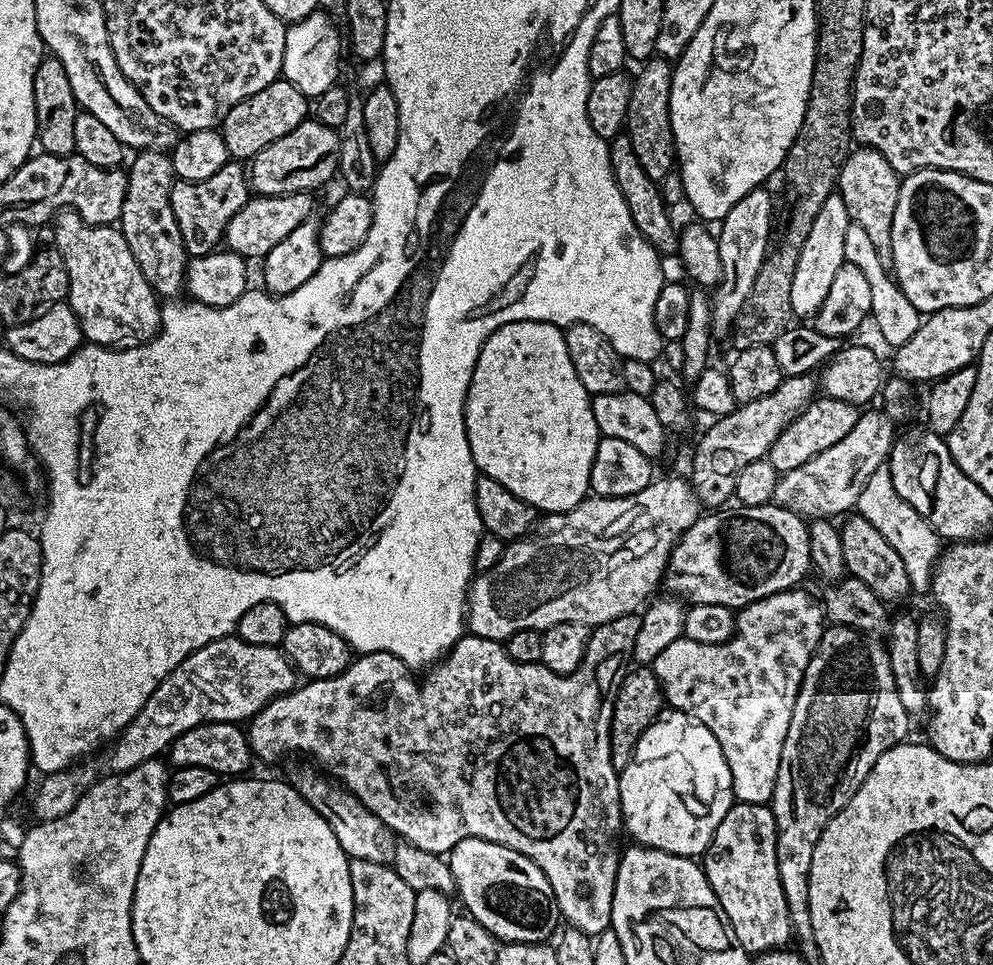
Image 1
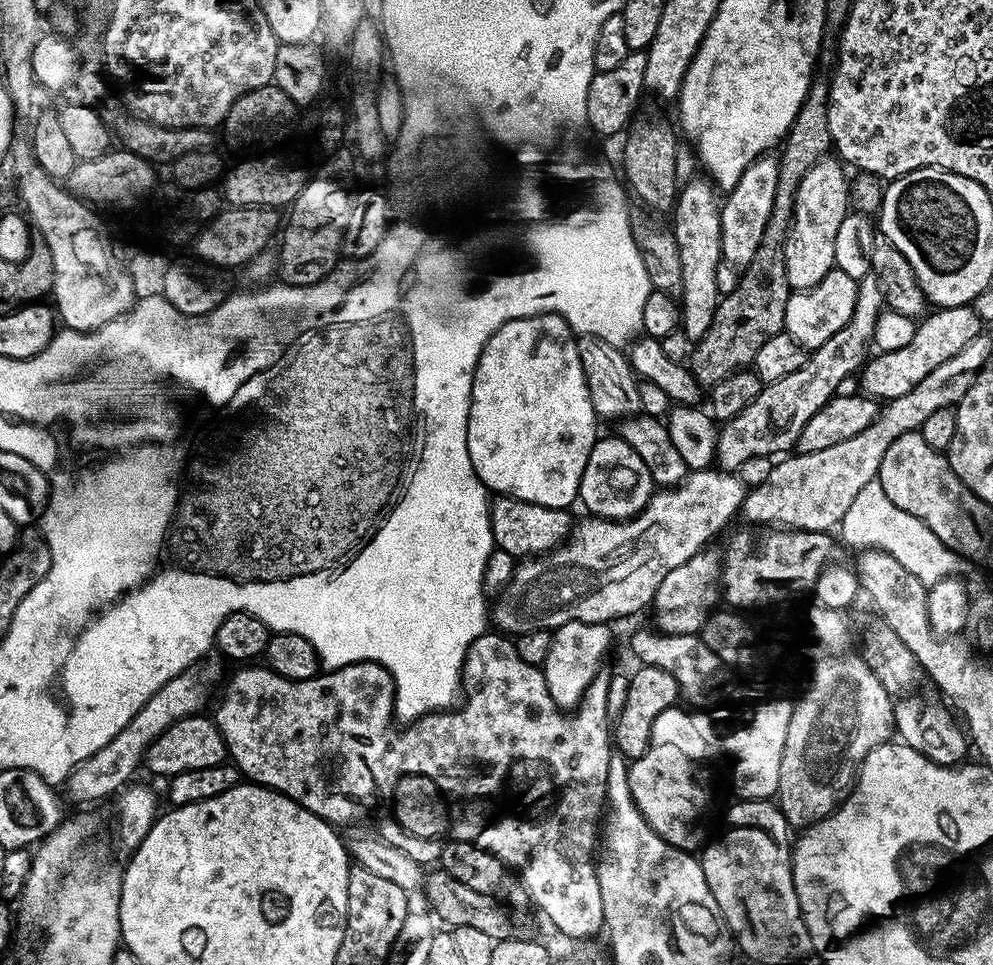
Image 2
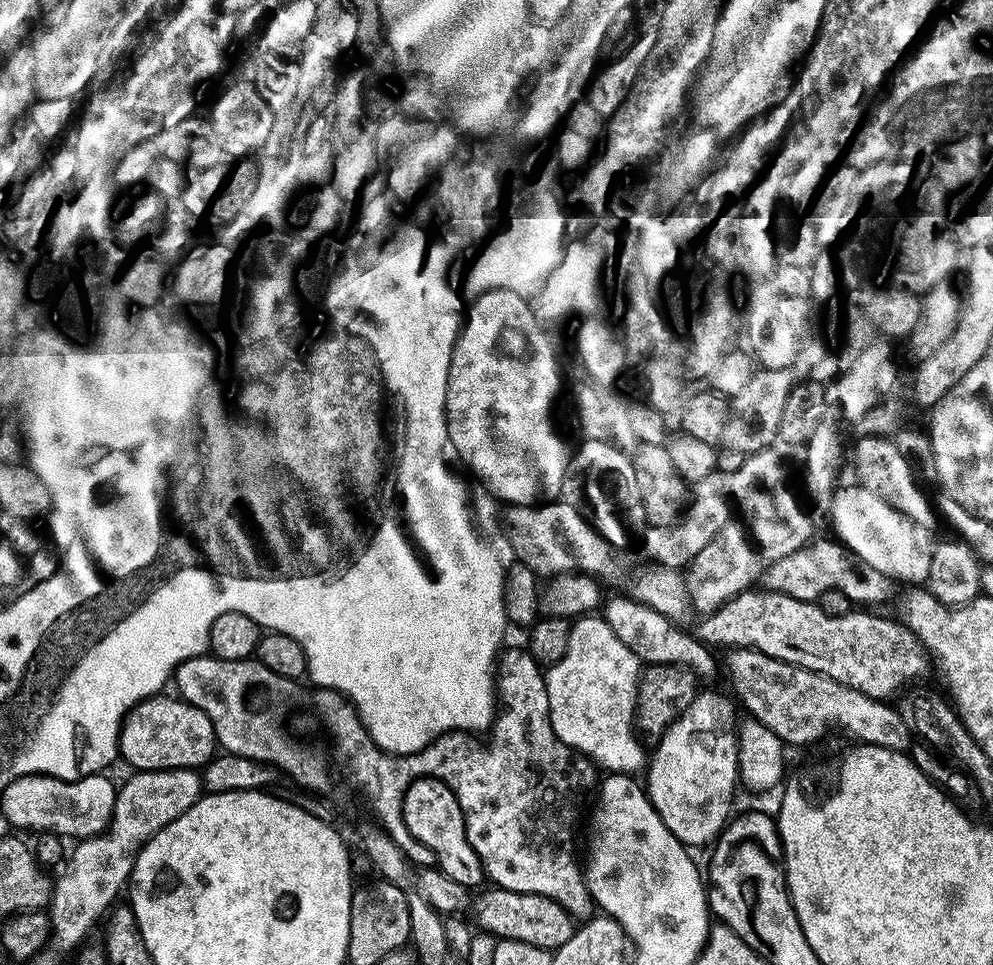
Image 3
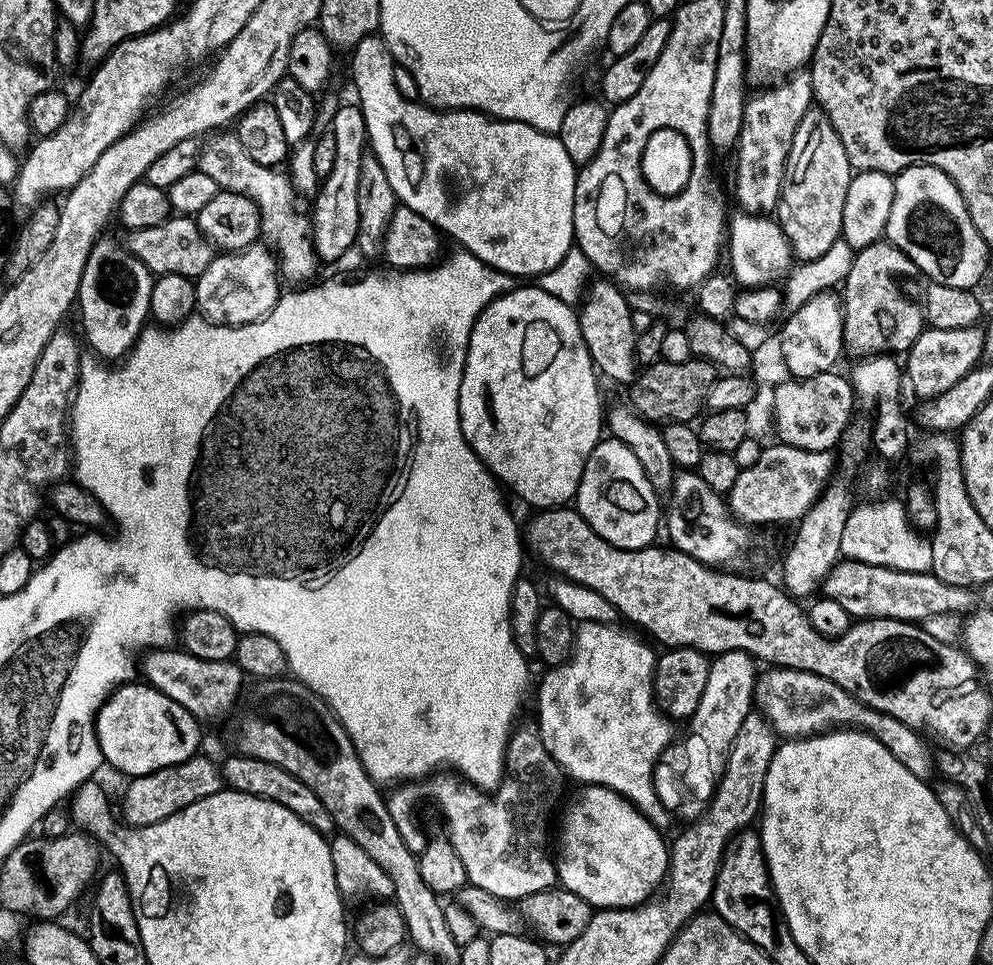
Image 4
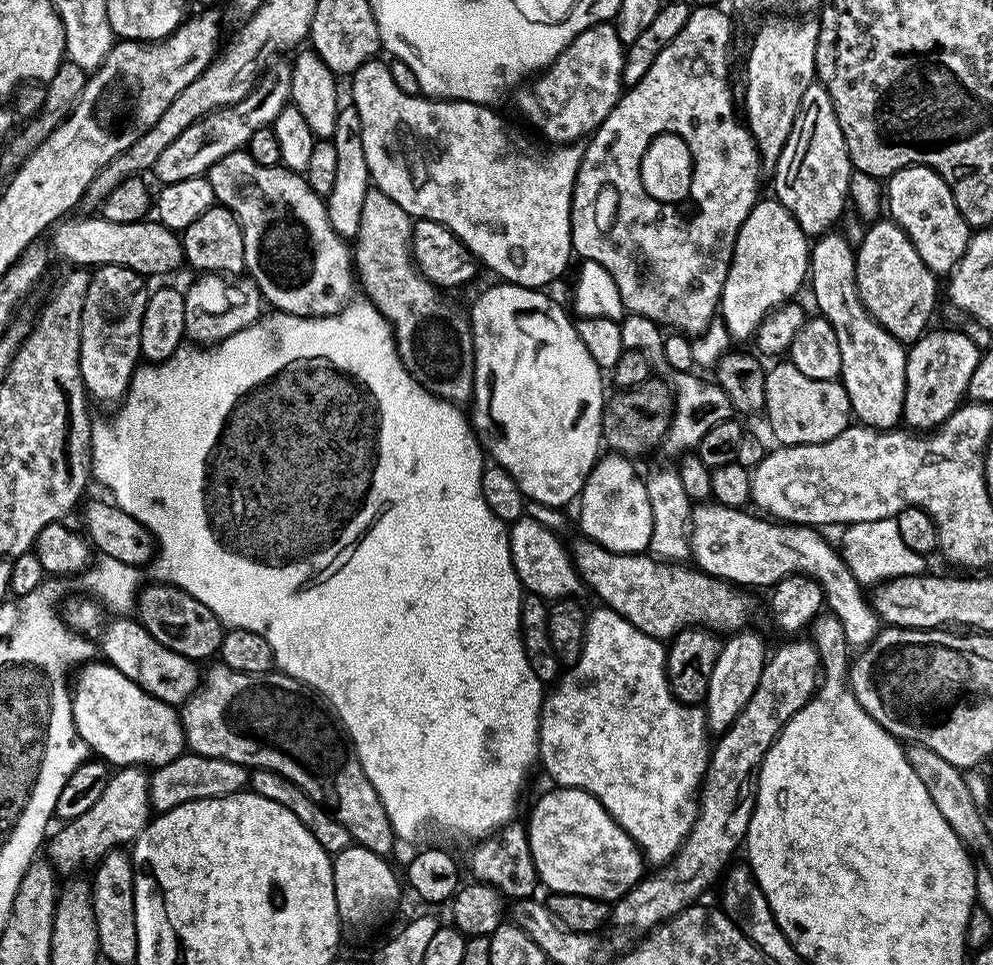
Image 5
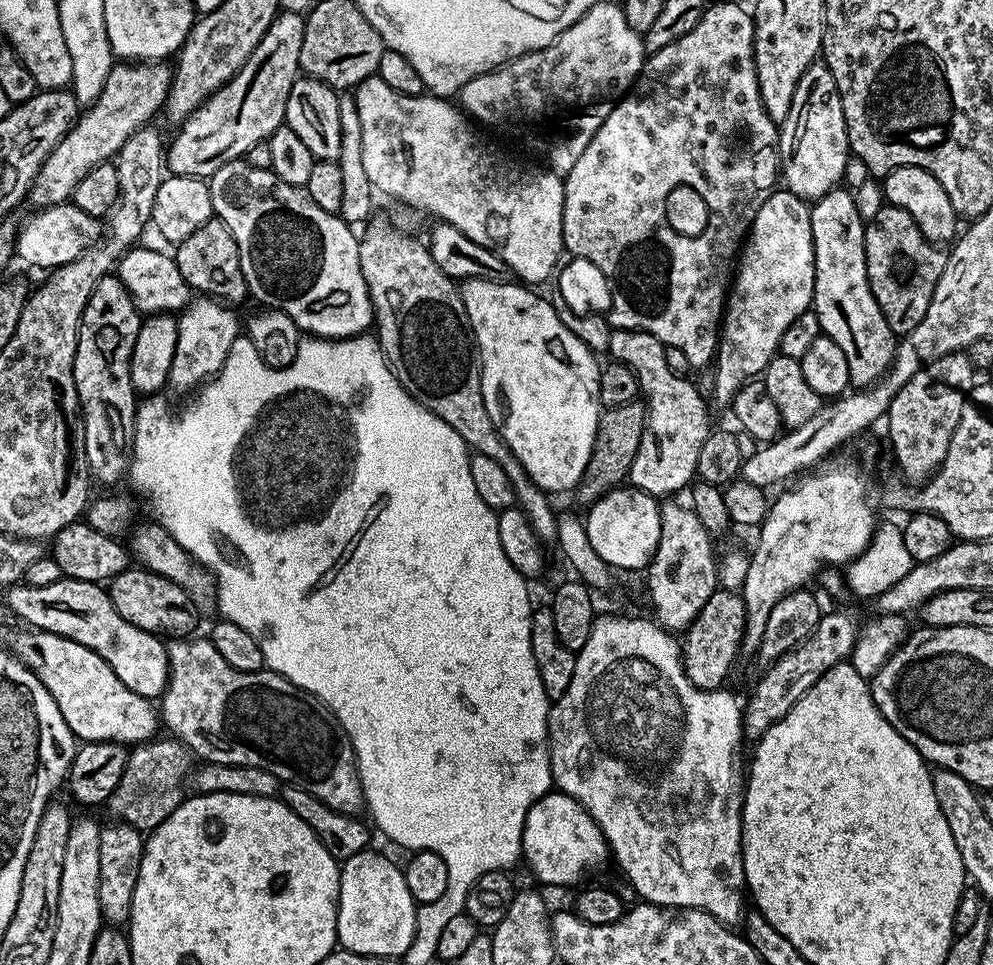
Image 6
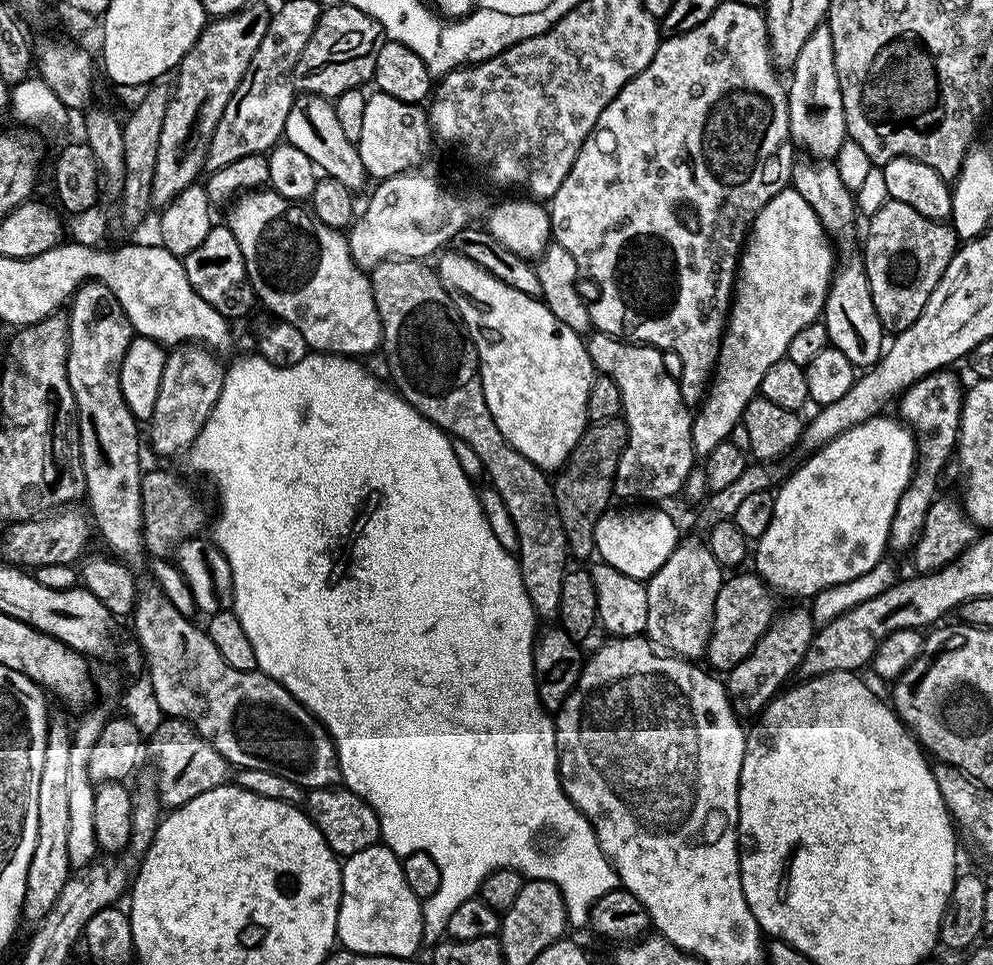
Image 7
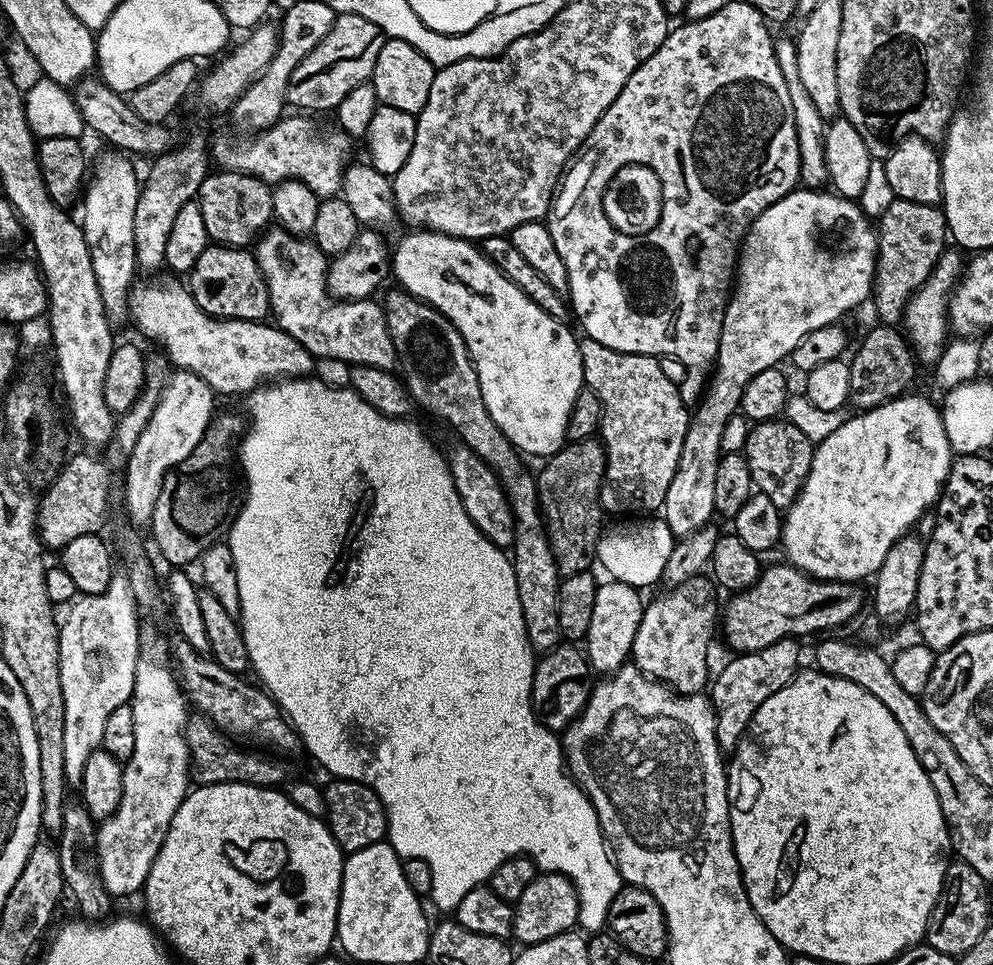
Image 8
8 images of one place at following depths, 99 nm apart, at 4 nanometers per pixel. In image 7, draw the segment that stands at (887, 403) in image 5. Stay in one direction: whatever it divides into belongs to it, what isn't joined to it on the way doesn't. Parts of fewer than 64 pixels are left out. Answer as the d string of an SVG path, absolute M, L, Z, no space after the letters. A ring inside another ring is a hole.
M815 158L803 159L797 159L792 165L790 186L795 192L802 194L806 202L810 202L810 210L818 214L818 222L822 222L824 233L838 249L839 255L841 252L842 255L848 256L841 264L839 261L838 267L833 271L832 283L828 286L828 297L824 303L822 323L828 331L829 345L842 350L842 354L846 354L846 358L850 358L854 366L877 364L886 347L886 333L878 318L878 310L874 310L874 298L870 298L870 286L863 259L857 255L856 197L846 186L846 182L842 182L835 162ZM855 252L856 256L852 256Z

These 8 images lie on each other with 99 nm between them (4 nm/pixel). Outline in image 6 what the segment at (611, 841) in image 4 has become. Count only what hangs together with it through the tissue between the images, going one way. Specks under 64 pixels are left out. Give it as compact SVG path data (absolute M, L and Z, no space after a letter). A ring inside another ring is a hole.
M553 790L526 814L526 822L522 830L522 846L520 847L523 863L544 884L576 884L579 885L587 872L609 863L610 849L604 832L590 818L590 814L574 798L565 792Z

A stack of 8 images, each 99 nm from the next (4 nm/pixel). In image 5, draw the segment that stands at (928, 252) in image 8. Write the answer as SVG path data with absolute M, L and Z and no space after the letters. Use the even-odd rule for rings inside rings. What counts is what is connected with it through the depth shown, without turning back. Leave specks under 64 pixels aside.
M880 218L867 225L868 233L855 249L856 289L861 302L895 340L915 342L929 327L928 319L936 308L937 273L922 262L914 242L891 218Z

